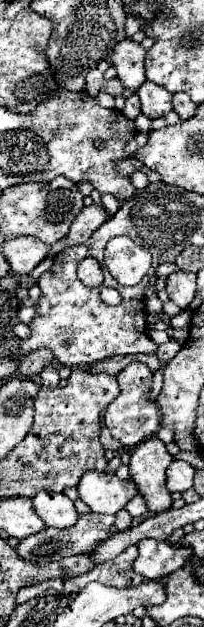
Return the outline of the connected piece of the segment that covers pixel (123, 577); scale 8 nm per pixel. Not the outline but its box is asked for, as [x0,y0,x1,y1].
[64,547,142,593]

